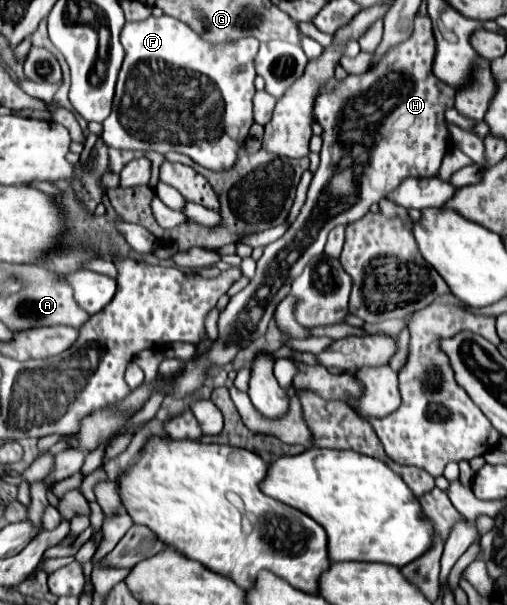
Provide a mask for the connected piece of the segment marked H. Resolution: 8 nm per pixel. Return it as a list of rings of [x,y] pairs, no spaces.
[[[416,16],[414,32],[410,38],[396,44],[394,50],[382,56],[364,74],[350,74],[342,80],[332,76],[324,82],[314,100],[314,118],[324,128],[322,152],[320,166],[314,172],[312,184],[308,188],[308,198],[288,232],[264,248],[254,280],[230,298],[218,320],[218,340],[212,344],[208,354],[202,356],[202,360],[192,360],[172,384],[154,380],[152,386],[140,386],[132,390],[116,410],[94,412],[92,416],[84,418],[76,440],[70,442],[72,448],[90,452],[108,440],[114,430],[126,422],[124,412],[138,412],[156,386],[162,386],[162,390],[174,398],[192,394],[202,384],[202,376],[212,364],[218,366],[230,362],[240,348],[248,346],[266,332],[278,302],[288,296],[292,280],[304,270],[312,256],[322,254],[328,232],[334,226],[346,226],[362,218],[374,202],[380,202],[392,188],[400,184],[400,180],[408,176],[436,176],[442,156],[450,146],[450,132],[446,128],[444,110],[454,106],[454,90],[432,74],[432,60],[434,36],[430,18]]]

